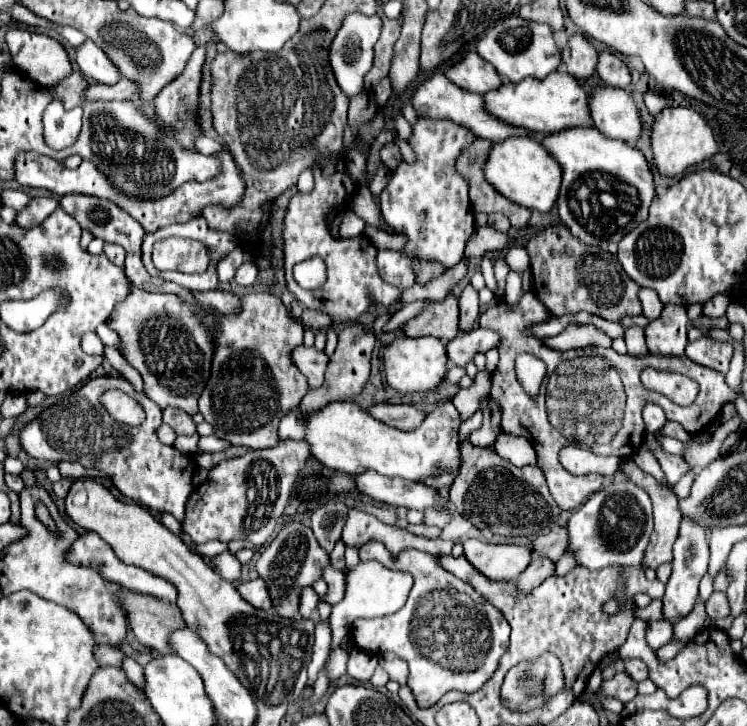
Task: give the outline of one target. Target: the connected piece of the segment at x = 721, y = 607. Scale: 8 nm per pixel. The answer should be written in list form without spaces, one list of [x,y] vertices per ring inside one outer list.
[[[713,593],[709,597],[709,601],[705,603],[705,607],[707,607],[707,615],[709,617],[719,619],[719,617],[727,617],[729,615],[729,603],[727,603],[725,593]]]

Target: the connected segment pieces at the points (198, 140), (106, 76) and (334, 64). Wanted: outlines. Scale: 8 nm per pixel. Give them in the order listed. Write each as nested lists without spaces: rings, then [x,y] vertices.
[[[195,137],[195,149],[199,151],[199,153],[205,153],[205,155],[213,155],[215,151],[219,151],[221,149],[221,145],[219,145],[219,141],[215,141],[215,139],[209,139],[209,137]]]
[[[93,41],[77,47],[77,65],[87,81],[115,85],[121,79],[119,69]]]
[[[347,13],[335,39],[329,45],[329,65],[337,79],[337,85],[347,97],[353,97],[363,89],[363,77],[373,65],[373,45],[379,39],[383,21],[379,17],[367,17],[363,13]]]

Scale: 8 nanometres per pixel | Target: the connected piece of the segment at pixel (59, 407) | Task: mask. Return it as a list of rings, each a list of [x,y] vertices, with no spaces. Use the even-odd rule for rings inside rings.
[[[95,377],[81,389],[61,399],[57,405],[45,409],[33,423],[21,431],[23,449],[37,459],[49,461],[79,461],[85,469],[99,469],[107,473],[113,485],[129,499],[139,501],[157,511],[169,511],[177,521],[185,517],[185,505],[193,493],[191,477],[195,463],[189,455],[173,447],[161,445],[155,429],[161,425],[161,409],[147,397],[133,391],[131,383],[123,377]],[[105,389],[121,389],[137,399],[145,409],[147,419],[139,427],[115,423],[97,401]]]

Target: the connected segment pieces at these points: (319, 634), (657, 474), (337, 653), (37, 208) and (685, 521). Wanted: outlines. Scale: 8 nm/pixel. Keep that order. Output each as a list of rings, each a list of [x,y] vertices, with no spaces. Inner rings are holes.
[[[319,621],[315,625],[315,645],[313,645],[313,661],[309,665],[309,681],[307,685],[315,683],[317,673],[321,671],[321,667],[325,665],[327,657],[329,657],[329,649],[331,649],[331,625],[329,621]]]
[[[639,449],[639,451],[633,455],[633,461],[637,463],[639,469],[643,469],[645,473],[651,473],[657,481],[667,483],[665,477],[663,477],[663,473],[661,473],[661,469],[659,469],[659,463],[657,463],[655,457],[651,457],[651,453],[647,453],[645,449]]]
[[[337,647],[333,653],[331,653],[331,657],[329,657],[329,663],[325,665],[325,671],[329,673],[329,677],[333,677],[333,675],[343,675],[343,673],[347,673],[347,657],[349,657],[349,653],[347,651],[343,651],[341,647]]]
[[[33,197],[29,201],[29,205],[23,211],[19,211],[17,225],[23,227],[23,229],[37,227],[57,209],[57,205],[59,205],[57,199],[51,199],[51,197]]]
[[[683,517],[679,537],[673,545],[673,573],[667,581],[667,591],[665,591],[665,597],[663,597],[665,621],[677,623],[679,619],[683,619],[693,609],[693,605],[697,601],[697,587],[699,587],[701,577],[707,571],[707,565],[709,565],[707,533],[697,521],[693,521],[691,517]]]

